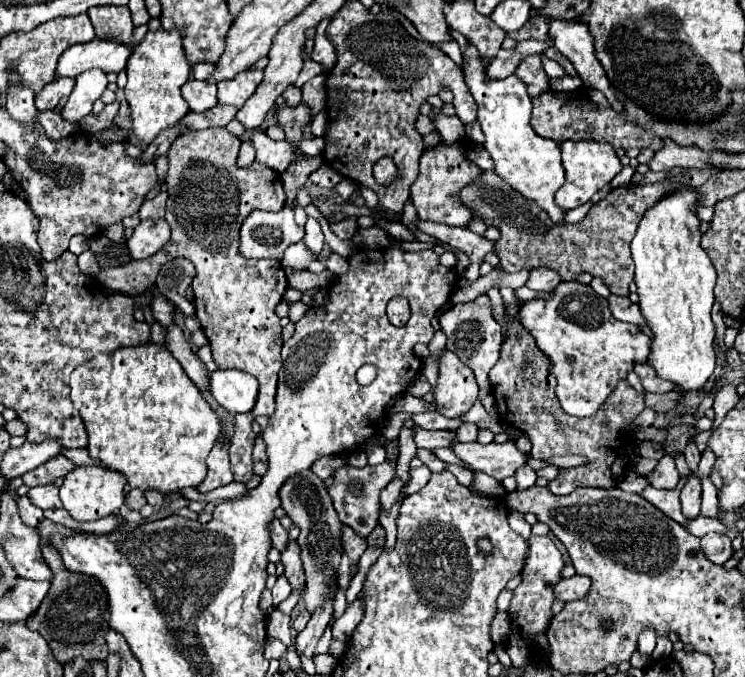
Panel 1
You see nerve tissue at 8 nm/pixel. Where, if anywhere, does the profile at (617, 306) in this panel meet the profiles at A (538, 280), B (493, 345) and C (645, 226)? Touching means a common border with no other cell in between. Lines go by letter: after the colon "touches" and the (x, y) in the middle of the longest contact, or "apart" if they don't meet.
A: apart
B: apart
C: touches (641, 314)

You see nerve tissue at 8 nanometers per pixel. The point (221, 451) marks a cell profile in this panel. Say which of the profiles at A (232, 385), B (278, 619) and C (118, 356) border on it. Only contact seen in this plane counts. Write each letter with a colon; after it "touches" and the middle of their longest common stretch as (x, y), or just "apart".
A: apart
B: apart
C: touches (206, 465)

